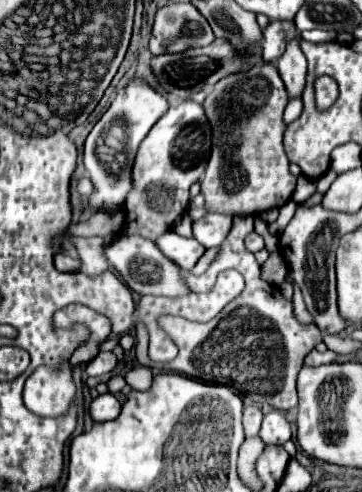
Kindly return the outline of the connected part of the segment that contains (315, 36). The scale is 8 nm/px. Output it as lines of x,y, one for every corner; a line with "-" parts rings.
313,29
313,31
303,31
301,37
305,41
313,41
313,43
325,43
325,41
335,41
337,33
335,31
321,31
321,29

